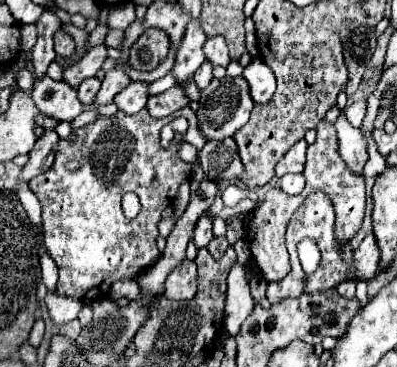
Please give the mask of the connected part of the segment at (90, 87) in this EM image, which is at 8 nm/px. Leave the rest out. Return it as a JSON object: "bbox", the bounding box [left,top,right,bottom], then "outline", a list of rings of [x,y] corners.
{"bbox":[78,77,100,105],"outline":[[[92,77],[92,79],[84,79],[78,87],[78,99],[84,103],[84,105],[90,105],[94,101],[94,95],[98,93],[98,87],[100,87],[100,79],[98,77]]]}

